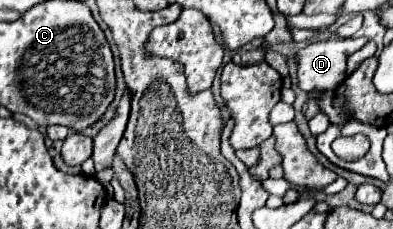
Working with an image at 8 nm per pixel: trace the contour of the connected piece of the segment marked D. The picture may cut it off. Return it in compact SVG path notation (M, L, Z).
M329 39L311 43L297 53L299 89L335 89L345 79L347 57L359 51L369 39Z

